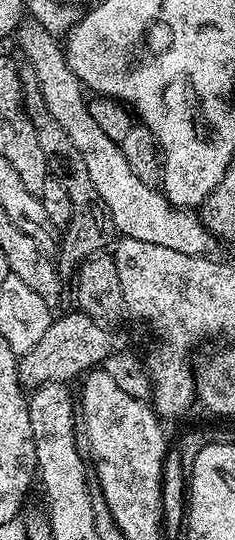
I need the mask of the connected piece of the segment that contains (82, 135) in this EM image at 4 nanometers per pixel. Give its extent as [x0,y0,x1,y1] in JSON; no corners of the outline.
[17,21,214,255]

